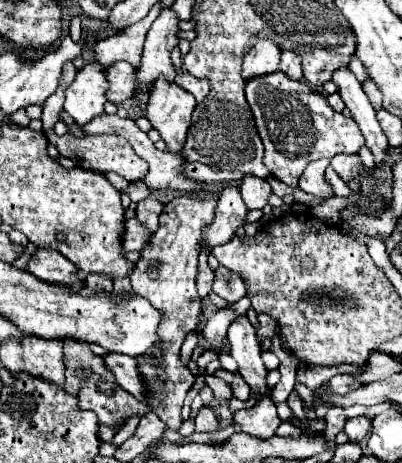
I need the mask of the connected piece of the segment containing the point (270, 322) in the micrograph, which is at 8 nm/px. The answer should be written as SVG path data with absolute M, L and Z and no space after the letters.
M261 313L257 315L257 319L259 328L256 335L259 342L265 338L273 338L277 334L277 324L270 316Z

